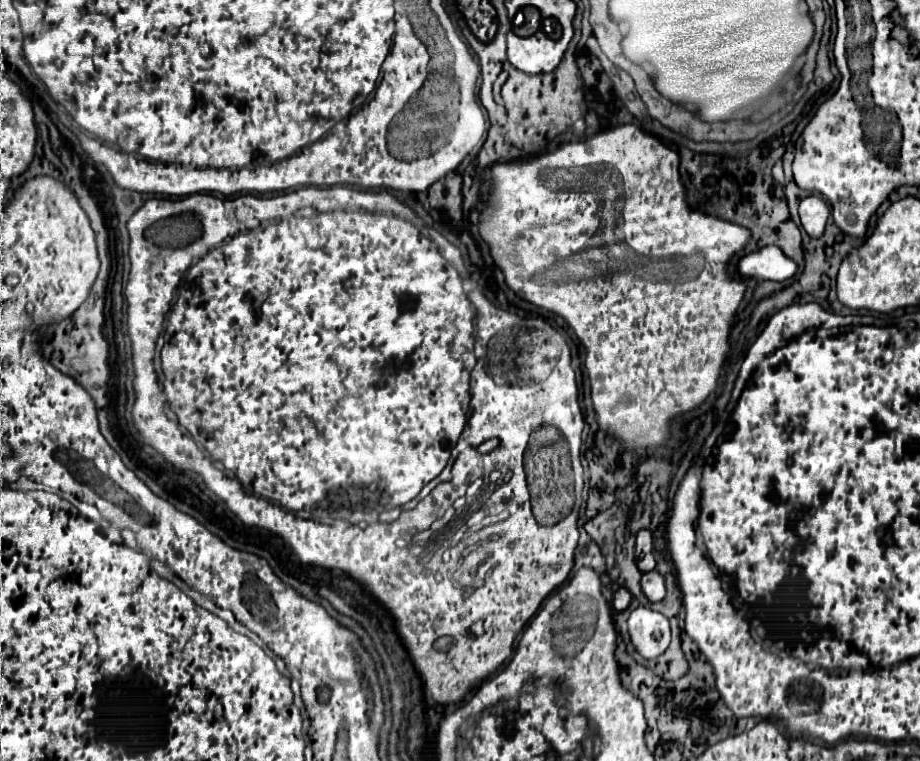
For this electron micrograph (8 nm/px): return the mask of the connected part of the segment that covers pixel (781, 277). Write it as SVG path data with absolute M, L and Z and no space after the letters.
M764 246L736 262L740 276L784 282L796 274L796 264L778 246Z

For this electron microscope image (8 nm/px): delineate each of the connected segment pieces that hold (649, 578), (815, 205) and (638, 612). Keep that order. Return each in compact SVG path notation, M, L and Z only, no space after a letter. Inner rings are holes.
M652 570L652 572L646 572L642 576L642 592L646 594L646 598L650 602L660 602L664 596L666 596L666 588L664 588L664 578Z
M808 196L800 202L798 208L802 228L810 238L820 238L824 234L824 226L830 216L829 205L820 196Z
M638 606L628 618L630 640L640 656L646 660L658 658L670 644L668 618L650 608Z

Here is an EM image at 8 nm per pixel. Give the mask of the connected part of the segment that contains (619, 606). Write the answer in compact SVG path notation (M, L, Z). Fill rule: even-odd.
M620 588L620 590L616 590L616 594L614 594L614 600L612 600L612 606L614 606L614 610L616 610L616 612L622 612L622 610L626 610L626 608L628 608L628 604L630 604L630 592L628 592L626 588Z

